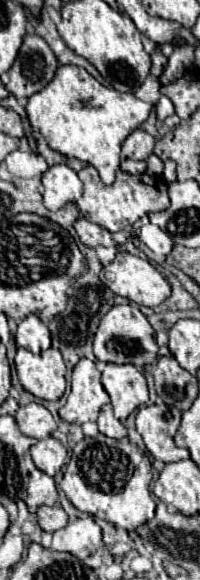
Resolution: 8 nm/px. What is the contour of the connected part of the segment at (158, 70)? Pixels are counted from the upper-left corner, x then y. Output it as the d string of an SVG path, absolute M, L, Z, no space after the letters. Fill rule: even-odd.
M158 50L152 54L152 72L150 72L150 78L152 78L152 80L158 80L158 78L162 76L166 62L168 62L168 58L162 56Z

